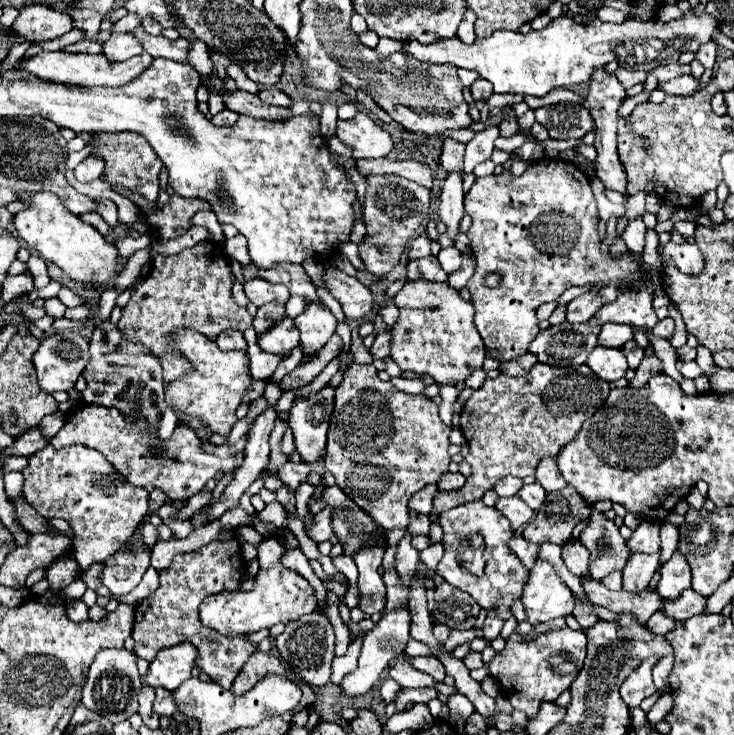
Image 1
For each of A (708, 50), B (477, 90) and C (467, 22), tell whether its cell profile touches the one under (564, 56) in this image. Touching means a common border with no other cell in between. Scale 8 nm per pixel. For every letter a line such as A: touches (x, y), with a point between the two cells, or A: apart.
A: touches (701, 45)
B: touches (488, 81)
C: touches (465, 43)

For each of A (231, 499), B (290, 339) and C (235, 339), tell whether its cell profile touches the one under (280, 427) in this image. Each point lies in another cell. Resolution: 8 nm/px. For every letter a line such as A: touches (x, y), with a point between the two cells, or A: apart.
A: touches (269, 444)
B: apart
C: apart

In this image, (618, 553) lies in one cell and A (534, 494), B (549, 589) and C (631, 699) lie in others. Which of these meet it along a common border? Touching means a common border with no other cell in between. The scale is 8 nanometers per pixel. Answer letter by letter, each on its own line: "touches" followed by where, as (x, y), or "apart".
A: apart
B: apart
C: apart

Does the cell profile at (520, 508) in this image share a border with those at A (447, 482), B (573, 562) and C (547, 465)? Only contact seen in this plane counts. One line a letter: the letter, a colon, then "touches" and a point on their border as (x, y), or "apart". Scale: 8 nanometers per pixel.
A: apart
B: apart
C: apart

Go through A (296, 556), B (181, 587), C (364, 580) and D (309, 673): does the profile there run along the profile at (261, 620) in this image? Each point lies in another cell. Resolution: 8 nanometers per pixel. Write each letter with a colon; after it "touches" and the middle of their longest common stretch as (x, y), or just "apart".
A: touches (301, 575)
B: touches (213, 628)
C: apart
D: touches (301, 616)

